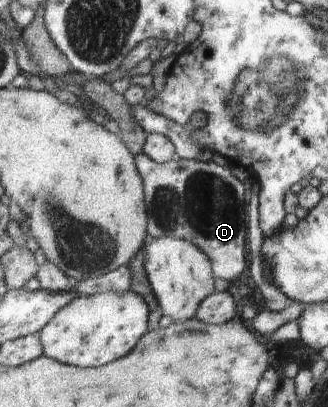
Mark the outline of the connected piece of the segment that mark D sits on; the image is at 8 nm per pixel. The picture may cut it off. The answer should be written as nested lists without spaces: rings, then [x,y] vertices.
[[[146,153],[136,157],[140,173],[144,176],[146,183],[151,238],[157,240],[174,236],[193,241],[208,254],[217,280],[224,279],[232,284],[234,281],[240,281],[242,271],[246,271],[246,267],[248,267],[246,247],[248,247],[249,226],[246,221],[246,213],[242,209],[244,197],[246,197],[246,184],[242,183],[242,180],[234,173],[232,164],[222,166],[216,161],[203,162],[180,157],[178,161],[172,160],[162,165]]]

